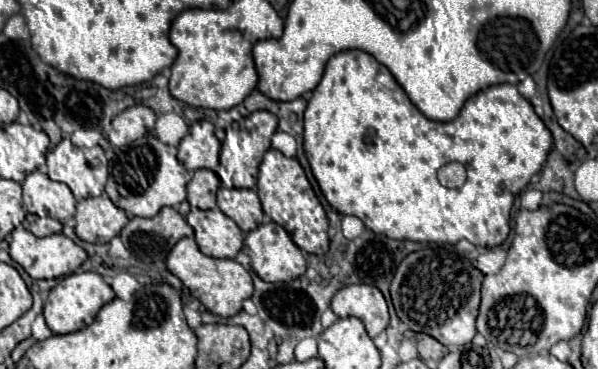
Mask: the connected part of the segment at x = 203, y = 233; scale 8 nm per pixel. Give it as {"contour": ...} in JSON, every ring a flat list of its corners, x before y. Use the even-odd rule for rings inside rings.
{"contour":[[191,209,187,223,195,231,199,249,217,259,235,259,243,245,243,231,219,209]]}

